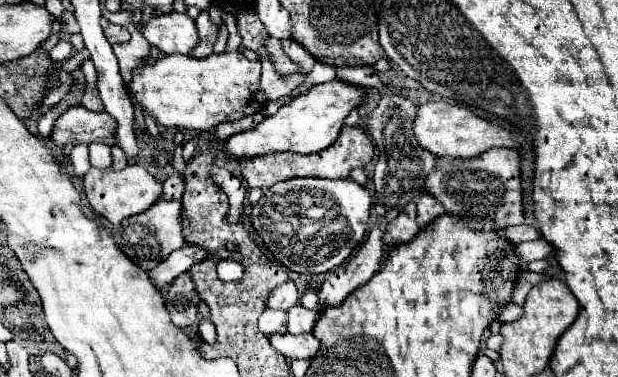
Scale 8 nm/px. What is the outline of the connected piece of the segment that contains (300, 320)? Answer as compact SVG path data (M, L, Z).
M302 305L288 309L288 333L292 335L310 333L316 321L318 321L318 311L310 311Z

